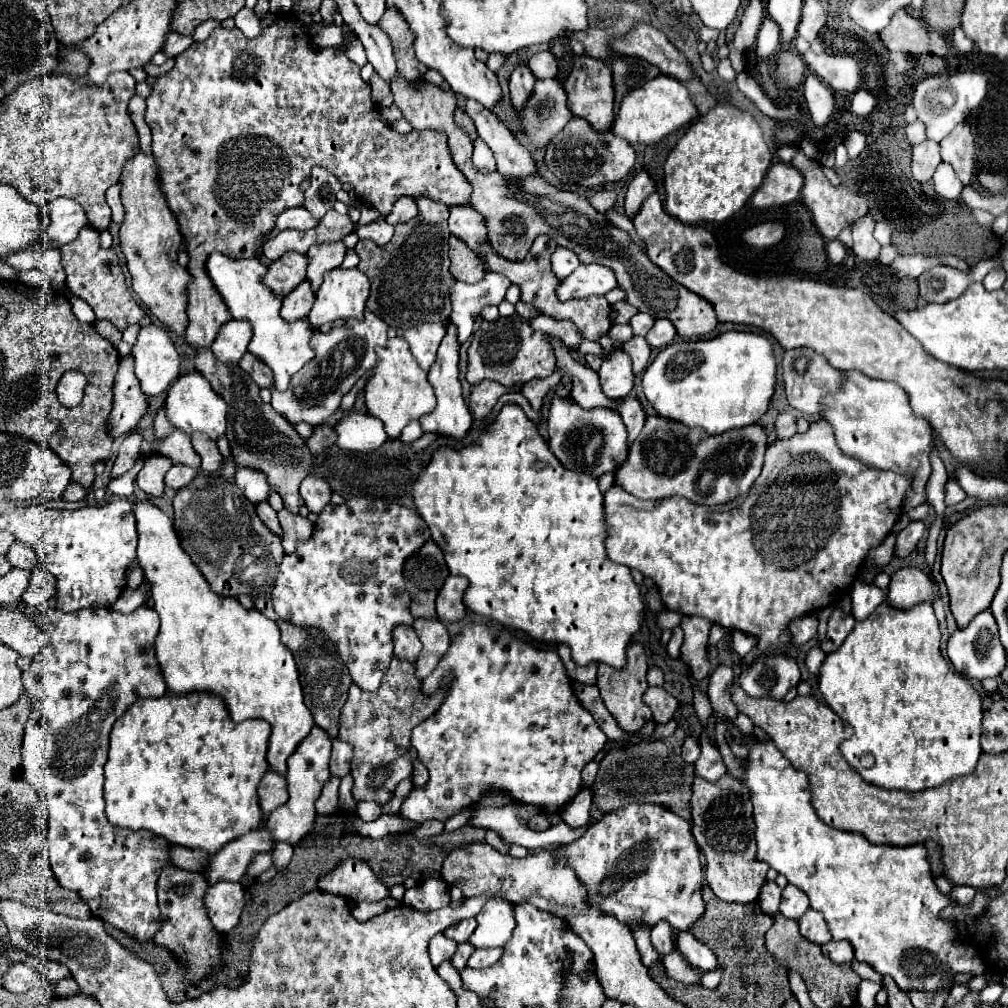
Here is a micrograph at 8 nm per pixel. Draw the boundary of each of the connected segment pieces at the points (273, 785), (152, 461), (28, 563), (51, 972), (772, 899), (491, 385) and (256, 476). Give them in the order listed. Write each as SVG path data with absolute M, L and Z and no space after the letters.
M267 772L261 778L261 784L257 786L259 804L263 814L271 814L271 810L283 806L287 802L287 780L279 776L277 772Z
M151 456L145 460L143 470L137 474L137 486L149 496L161 496L165 490L165 474L171 468L171 460L165 456Z
M15 542L11 546L11 550L7 552L7 560L11 562L13 568L21 568L21 570L31 570L37 564L37 556L33 552L33 548L29 548L27 544Z
M41 960L37 970L51 982L59 982L59 980L71 976L71 972L63 964L57 964L57 962L51 962L51 960Z
M765 882L759 894L761 910L769 916L775 916L779 912L779 902L781 902L781 888L775 882Z
M483 380L481 384L473 386L473 392L471 392L471 412L475 414L475 418L485 418L493 406L497 404L497 400L503 396L503 394L509 394L509 392L517 392L515 388L505 388L497 382L489 382L489 380Z
M237 468L235 482L237 482L237 486L243 490L245 498L247 498L251 504L267 502L269 494L271 494L269 484L265 482L265 474L261 474L261 472L253 472L253 470L249 470L249 468Z

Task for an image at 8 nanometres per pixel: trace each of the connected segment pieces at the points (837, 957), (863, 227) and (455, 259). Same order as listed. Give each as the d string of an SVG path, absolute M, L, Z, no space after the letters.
M831 940L829 944L823 944L821 948L823 948L825 956L835 960L837 964L845 964L845 962L853 960L853 946L847 940L839 940L839 942Z
M863 216L853 224L853 254L861 260L877 260L879 256L879 242L873 238L875 220L871 216Z
M451 236L449 240L449 258L451 274L455 276L455 280L479 282L483 278L485 274L483 260L477 256L477 252L467 248L467 244L463 240L457 240L455 236Z

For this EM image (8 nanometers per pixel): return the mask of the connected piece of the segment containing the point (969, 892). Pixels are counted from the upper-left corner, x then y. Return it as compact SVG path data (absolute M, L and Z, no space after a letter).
M955 886L955 888L953 888L953 892L951 892L951 896L953 896L959 904L969 906L969 904L973 902L975 890L973 890L973 888L969 888L969 886Z

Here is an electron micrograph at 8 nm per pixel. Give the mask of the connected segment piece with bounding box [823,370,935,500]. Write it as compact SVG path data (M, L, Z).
M857 370L845 374L845 388L823 398L823 418L835 428L839 448L879 470L893 470L897 474L911 476L913 484L905 494L905 500L925 500L925 484L931 474L929 456L933 452L935 438L931 424L913 414L909 396L899 384L875 380Z

